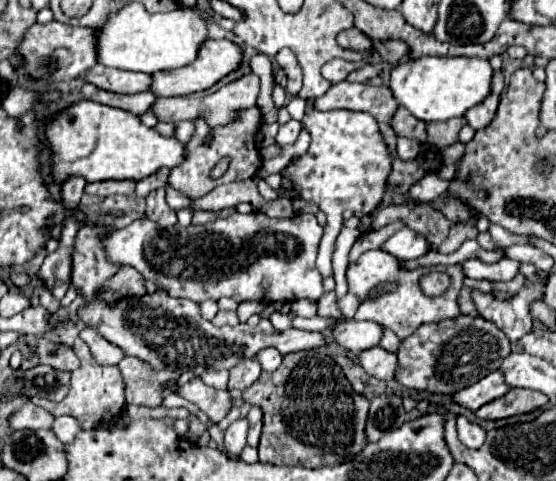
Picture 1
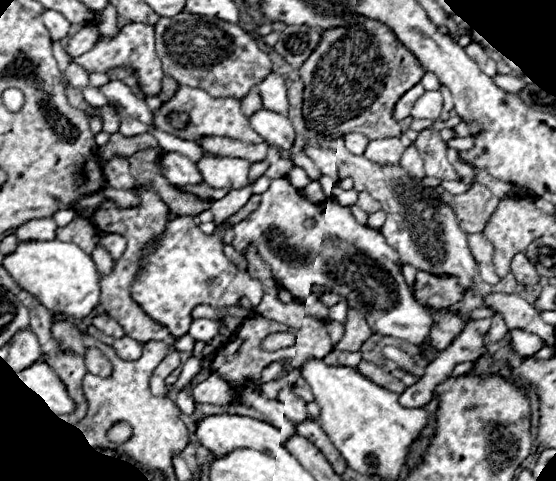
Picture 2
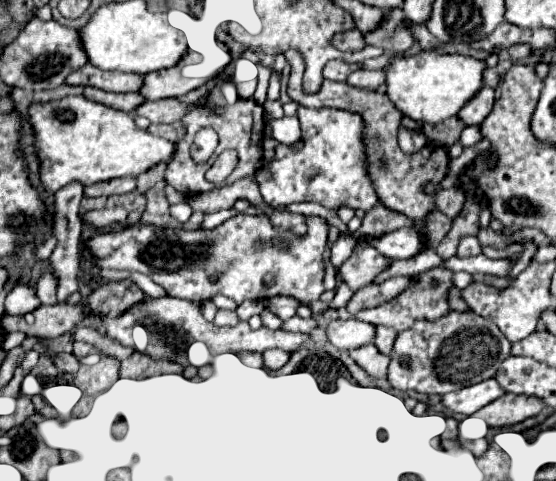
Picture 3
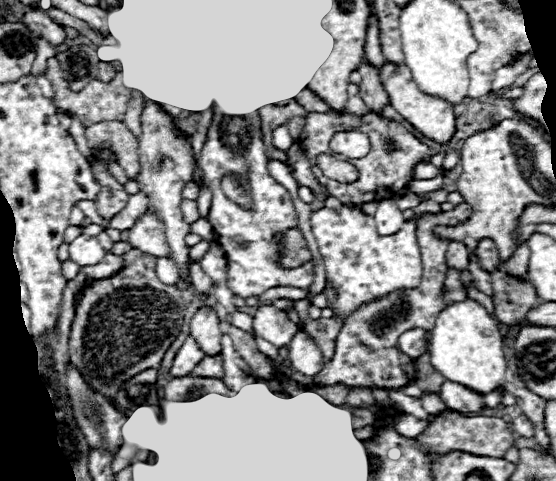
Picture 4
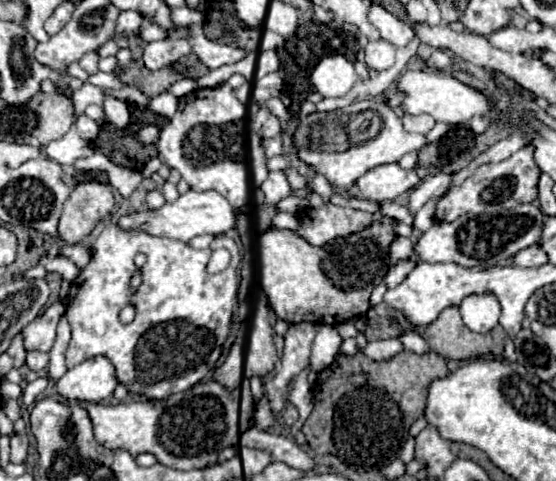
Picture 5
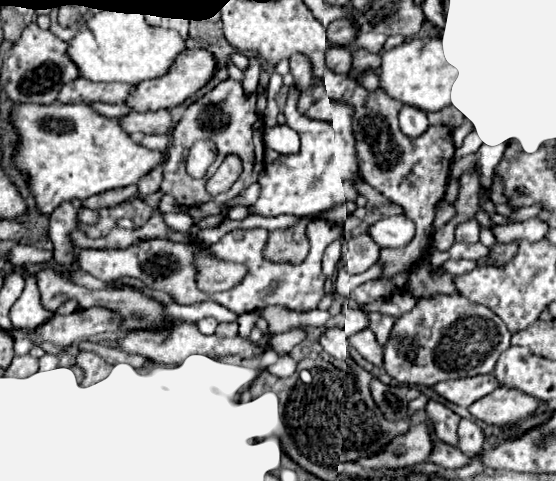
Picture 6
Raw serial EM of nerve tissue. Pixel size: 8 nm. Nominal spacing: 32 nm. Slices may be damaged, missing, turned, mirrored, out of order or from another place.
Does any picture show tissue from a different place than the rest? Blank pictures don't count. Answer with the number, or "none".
5

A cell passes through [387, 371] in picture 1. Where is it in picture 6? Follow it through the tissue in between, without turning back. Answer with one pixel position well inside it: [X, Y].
[365, 344]

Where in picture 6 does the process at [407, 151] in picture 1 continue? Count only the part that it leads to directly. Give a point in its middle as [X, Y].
[413, 122]

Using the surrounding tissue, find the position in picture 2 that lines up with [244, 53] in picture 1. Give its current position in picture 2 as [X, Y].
[190, 418]

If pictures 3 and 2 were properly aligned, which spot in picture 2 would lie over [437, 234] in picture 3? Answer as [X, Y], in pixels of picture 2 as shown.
[146, 157]

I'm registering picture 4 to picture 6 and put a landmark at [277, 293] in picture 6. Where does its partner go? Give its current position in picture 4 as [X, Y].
[238, 250]

